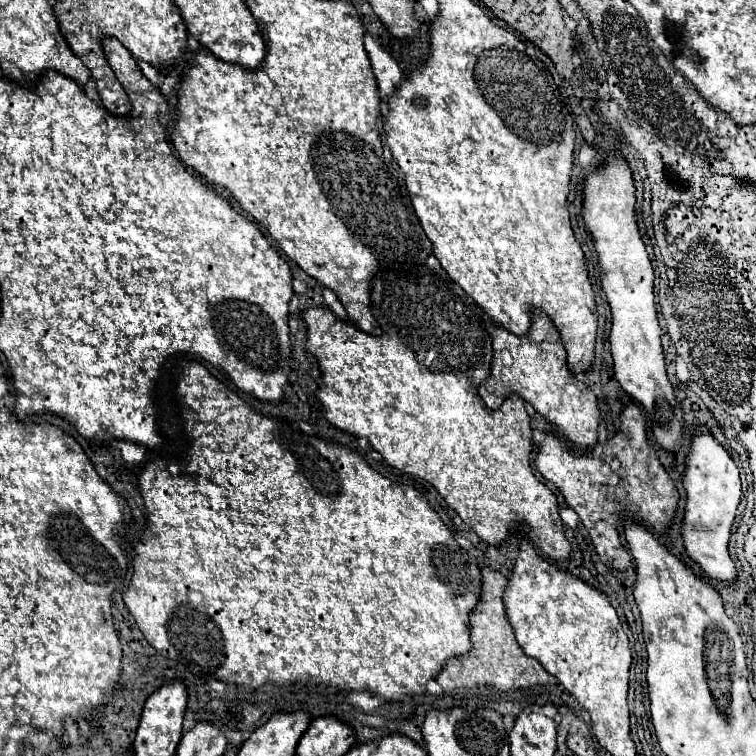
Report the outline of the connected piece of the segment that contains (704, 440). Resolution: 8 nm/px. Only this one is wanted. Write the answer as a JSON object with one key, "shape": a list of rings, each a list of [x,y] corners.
{"shape":[[[703,427],[697,429],[697,435],[693,439],[683,485],[687,491],[687,505],[683,517],[685,549],[709,579],[733,585],[737,581],[737,567],[729,557],[727,545],[731,537],[731,525],[741,501],[741,479],[739,469],[725,451],[725,447],[721,447],[717,439],[709,435]]]}

